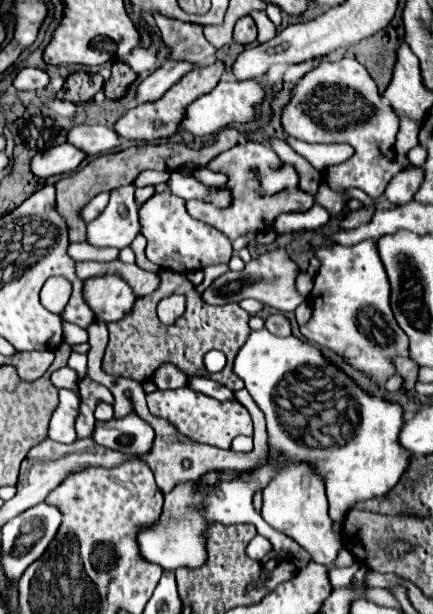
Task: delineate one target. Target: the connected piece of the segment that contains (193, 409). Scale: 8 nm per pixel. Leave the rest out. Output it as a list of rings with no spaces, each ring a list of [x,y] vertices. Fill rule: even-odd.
[[[179,388],[179,390],[157,390],[153,394],[146,395],[149,410],[161,418],[167,418],[177,426],[181,434],[191,438],[193,442],[211,444],[217,448],[231,448],[231,440],[239,434],[251,436],[253,424],[247,408],[239,402],[219,402],[211,396],[205,396],[201,392],[193,392],[191,388]]]

